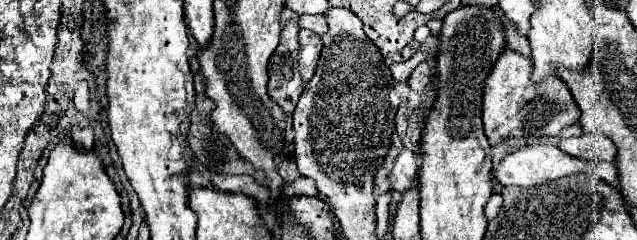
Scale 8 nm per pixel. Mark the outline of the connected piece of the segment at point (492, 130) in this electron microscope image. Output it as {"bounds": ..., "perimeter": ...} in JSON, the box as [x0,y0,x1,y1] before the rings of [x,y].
{"bounds":[482,46,582,144],"perimeter":[[[508,46],[502,48],[492,70],[488,72],[482,96],[482,122],[486,138],[492,140],[490,144],[496,144],[508,136],[558,136],[562,128],[580,120],[582,112],[562,78],[548,76],[536,84],[530,80],[530,72],[532,62],[526,56],[510,50]]]}

